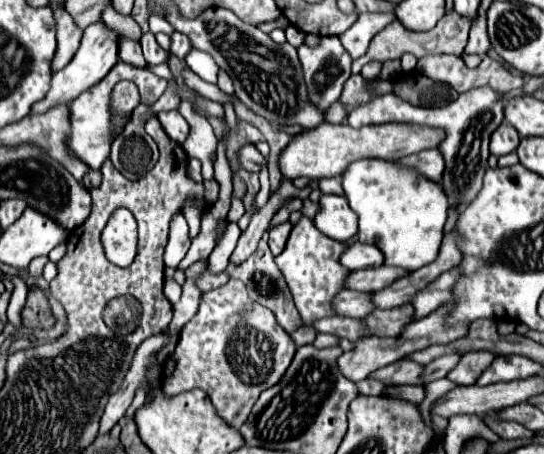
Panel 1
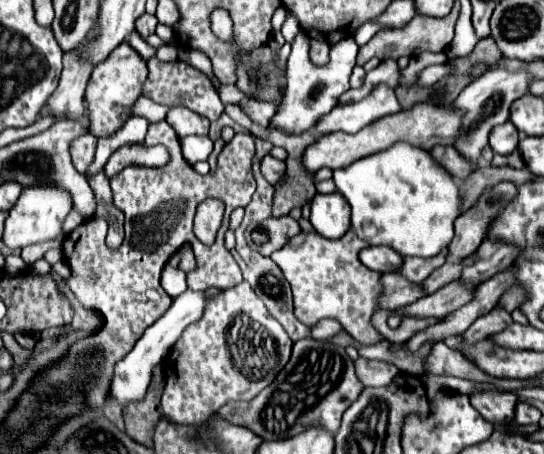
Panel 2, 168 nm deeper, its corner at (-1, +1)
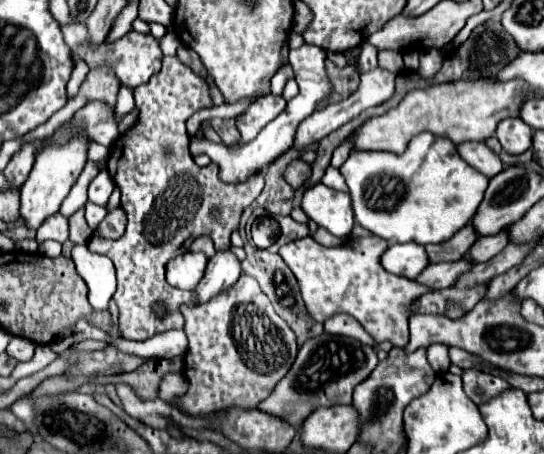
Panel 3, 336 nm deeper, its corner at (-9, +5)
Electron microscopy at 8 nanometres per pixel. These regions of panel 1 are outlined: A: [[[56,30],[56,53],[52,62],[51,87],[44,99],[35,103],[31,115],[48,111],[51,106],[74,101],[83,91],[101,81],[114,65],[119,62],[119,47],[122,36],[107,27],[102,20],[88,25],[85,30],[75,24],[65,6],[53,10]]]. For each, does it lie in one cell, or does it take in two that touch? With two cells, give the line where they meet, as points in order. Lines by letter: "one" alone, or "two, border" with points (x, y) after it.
A: two, border (84, 30), (78, 49), (72, 56), (72, 59), (59, 70), (53, 72)

